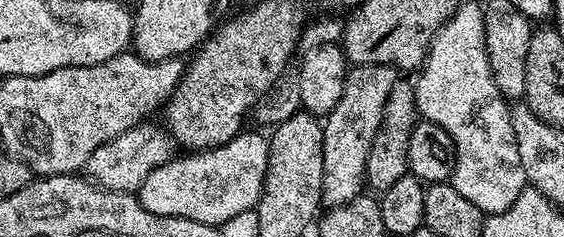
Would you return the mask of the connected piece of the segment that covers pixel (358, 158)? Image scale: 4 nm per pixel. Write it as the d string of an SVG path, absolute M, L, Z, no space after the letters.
M360 63L347 72L337 105L327 112L323 124L323 207L343 207L357 198L365 187L365 163L381 117L385 101L397 82L394 67L384 63Z

